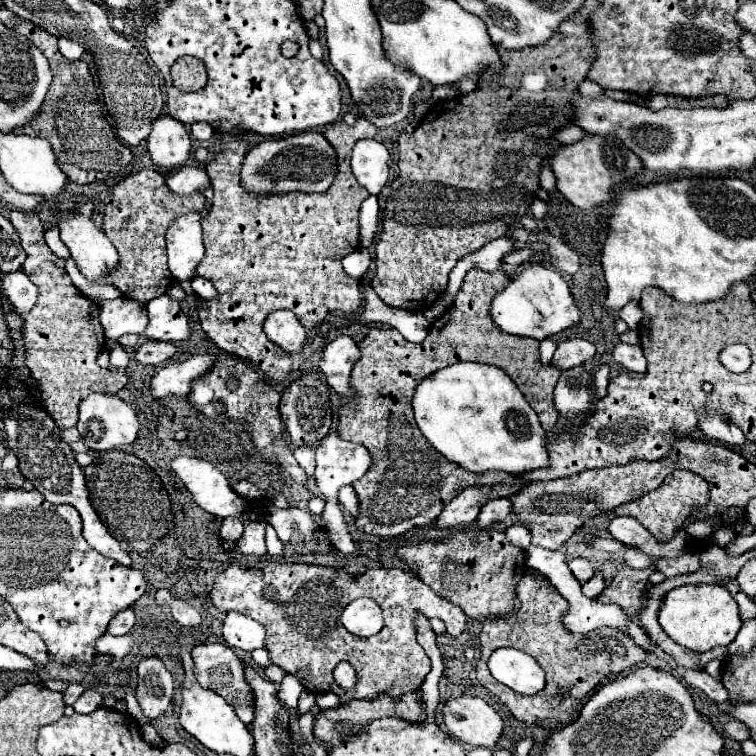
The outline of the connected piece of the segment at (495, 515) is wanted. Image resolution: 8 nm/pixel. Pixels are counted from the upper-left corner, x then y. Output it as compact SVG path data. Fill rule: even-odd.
M496 498L496 500L490 500L482 506L482 512L478 516L478 526L480 528L488 528L496 522L502 522L508 514L510 514L510 506L512 502L508 498Z

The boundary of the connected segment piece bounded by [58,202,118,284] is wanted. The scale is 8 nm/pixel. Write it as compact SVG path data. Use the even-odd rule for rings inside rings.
M86 202L80 208L62 214L58 223L60 238L66 248L72 252L72 258L76 260L80 272L90 280L90 282L98 282L98 284L106 284L106 272L112 270L118 264L118 254L114 244L104 236L104 232L100 228L96 228L96 224L92 222L92 210L94 204Z

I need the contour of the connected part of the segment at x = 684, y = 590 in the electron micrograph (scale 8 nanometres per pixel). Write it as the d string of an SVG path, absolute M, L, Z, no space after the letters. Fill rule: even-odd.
M716 584L672 588L664 596L662 608L658 612L658 622L676 644L694 652L706 652L714 646L728 646L742 626L736 600L726 588Z

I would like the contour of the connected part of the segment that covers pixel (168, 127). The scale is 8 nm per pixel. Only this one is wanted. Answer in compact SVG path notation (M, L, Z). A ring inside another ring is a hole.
M170 114L158 116L146 142L152 162L162 166L164 170L182 166L190 156L190 136L184 124Z

